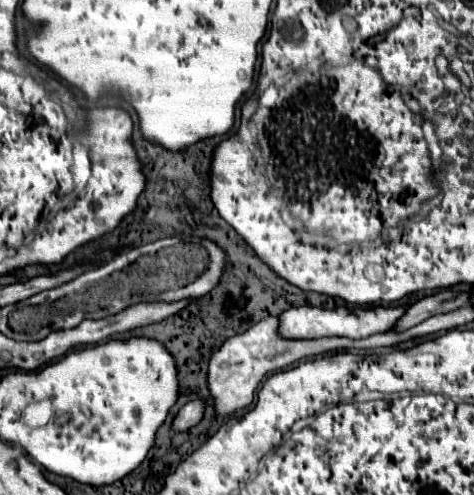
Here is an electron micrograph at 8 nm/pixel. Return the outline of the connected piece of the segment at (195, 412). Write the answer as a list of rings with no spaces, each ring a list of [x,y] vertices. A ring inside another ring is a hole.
[[[197,398],[197,400],[187,402],[187,404],[179,410],[179,416],[173,420],[173,428],[175,428],[177,432],[181,432],[181,430],[187,430],[187,428],[199,424],[201,418],[203,418],[203,414],[205,414],[205,408],[207,408],[207,400]]]

